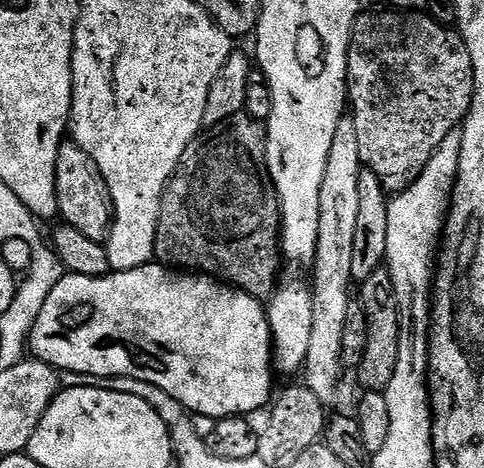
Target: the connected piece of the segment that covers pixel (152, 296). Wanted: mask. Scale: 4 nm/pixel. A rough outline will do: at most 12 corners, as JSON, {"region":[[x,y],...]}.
{"region":[[159,262],[66,274],[27,337],[189,413],[273,399],[265,305]]}

